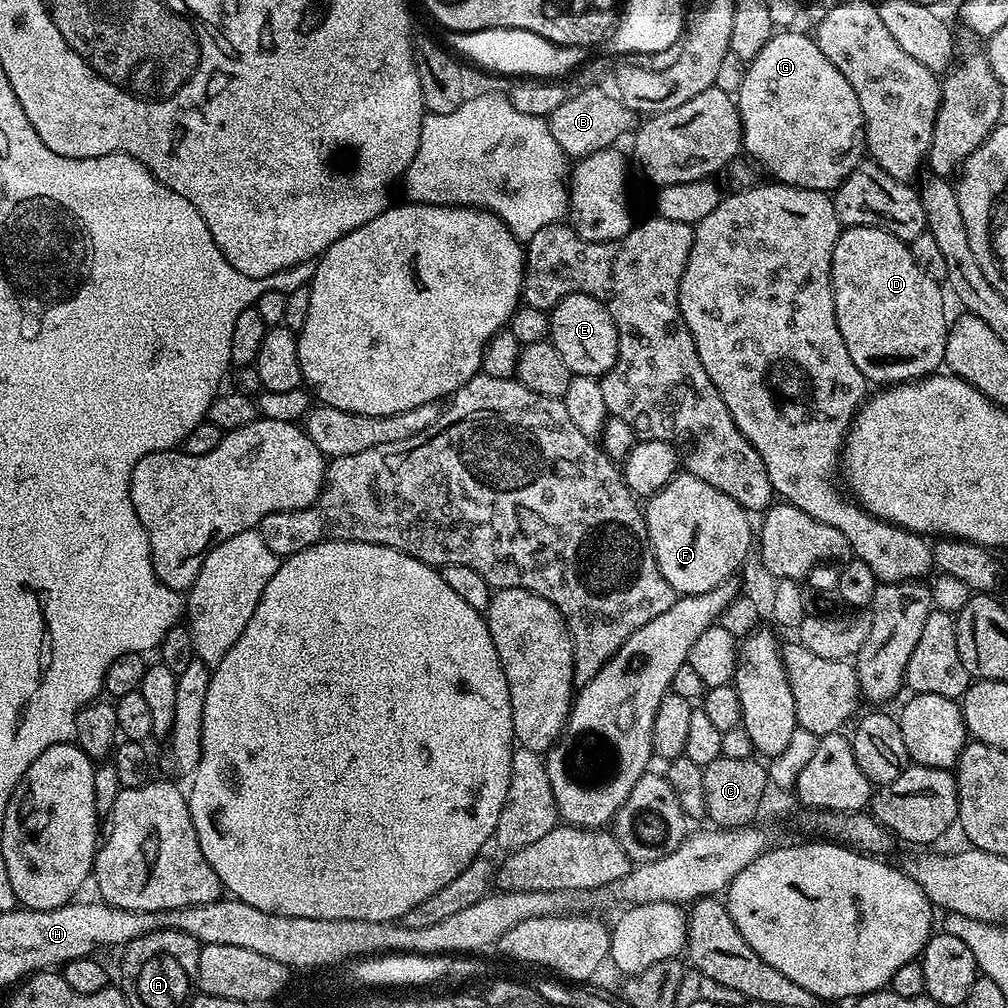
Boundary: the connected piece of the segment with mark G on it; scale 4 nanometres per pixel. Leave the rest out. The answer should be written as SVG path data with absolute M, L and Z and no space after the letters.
M777 31L770 38L770 42L766 42L766 46L762 46L759 54L748 64L746 78L742 82L738 93L740 125L742 126L742 134L744 135L742 148L761 169L764 167L772 175L769 177L773 181L782 184L793 184L796 188L809 188L810 190L831 193L833 190L839 188L840 183L865 159L864 115L862 114L862 106L854 94L854 86L850 86L850 82L846 82L846 78L840 73L838 66L834 66L834 62L830 62L830 58L826 58L826 54L822 54L822 50L818 47L815 39L811 35L803 36L802 33L796 31Z

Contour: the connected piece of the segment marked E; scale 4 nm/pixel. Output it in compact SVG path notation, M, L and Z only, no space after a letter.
M570 294L550 310L548 334L552 345L562 354L562 362L578 376L601 377L616 365L620 357L620 335L610 310L590 294Z

